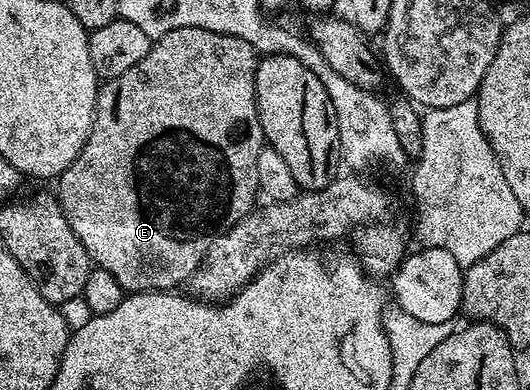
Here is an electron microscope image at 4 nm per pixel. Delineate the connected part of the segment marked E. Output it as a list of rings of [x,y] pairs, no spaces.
[[[176,28],[151,45],[148,56],[140,64],[132,64],[128,72],[105,79],[98,87],[98,99],[94,105],[94,123],[82,151],[72,160],[72,164],[56,179],[56,197],[64,216],[76,232],[80,244],[88,252],[91,263],[97,269],[112,272],[126,292],[170,292],[181,282],[189,283],[197,272],[209,245],[221,233],[250,211],[255,209],[254,197],[259,197],[258,157],[264,145],[262,125],[258,115],[258,105],[254,99],[254,77],[258,67],[259,55],[251,43],[237,38],[235,34],[221,34],[204,28]]]

